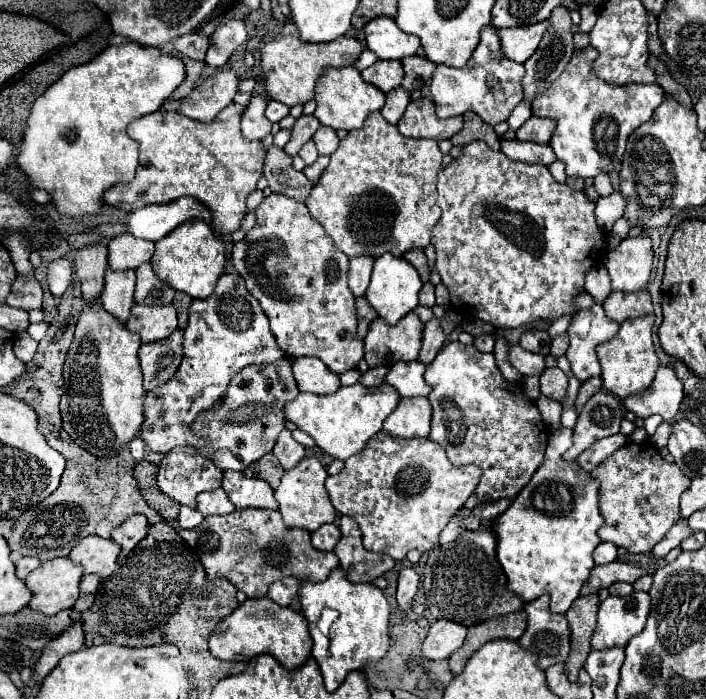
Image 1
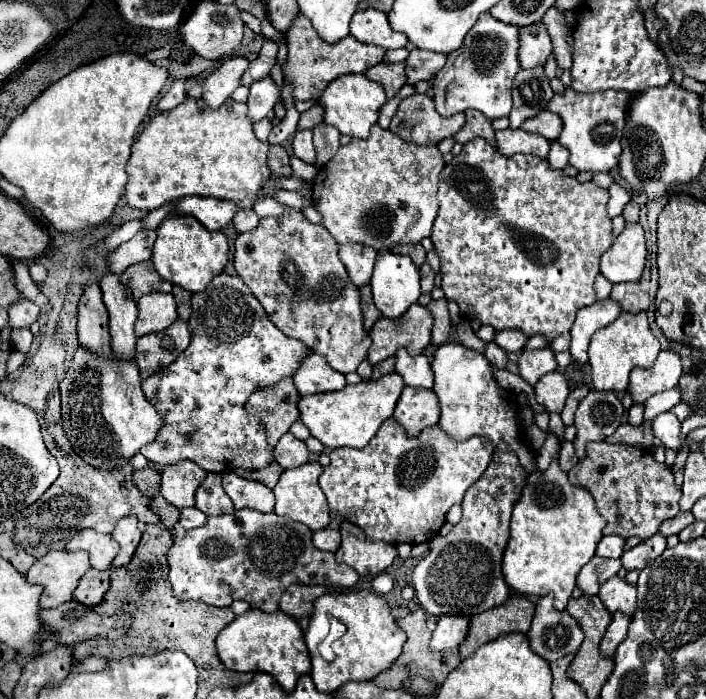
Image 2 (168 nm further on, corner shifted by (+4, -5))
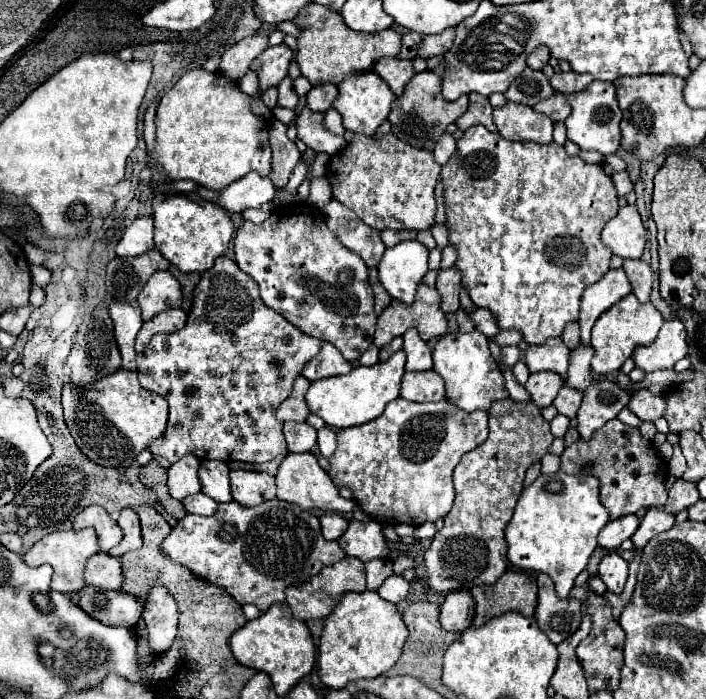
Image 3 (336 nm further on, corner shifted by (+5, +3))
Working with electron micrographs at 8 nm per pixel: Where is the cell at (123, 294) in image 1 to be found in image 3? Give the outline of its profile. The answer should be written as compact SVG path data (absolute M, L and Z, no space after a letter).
M110 304L110 318L114 322L114 336L122 354L122 368L136 370L136 334L142 328L140 308L132 304Z

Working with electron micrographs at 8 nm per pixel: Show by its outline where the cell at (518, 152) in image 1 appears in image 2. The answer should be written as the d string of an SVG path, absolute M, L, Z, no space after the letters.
M505 128L505 130L497 130L495 132L497 138L497 150L505 156L513 156L513 154L535 154L539 158L547 158L549 154L549 140L533 134L533 132L525 132L521 128L513 130L513 128Z

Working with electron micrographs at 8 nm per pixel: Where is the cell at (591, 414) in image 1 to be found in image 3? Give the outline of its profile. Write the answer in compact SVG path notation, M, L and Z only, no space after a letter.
M594 380L582 398L582 406L578 410L578 432L582 440L590 440L590 436L602 428L608 420L614 420L622 408L626 408L630 394L624 392L616 382L610 380Z

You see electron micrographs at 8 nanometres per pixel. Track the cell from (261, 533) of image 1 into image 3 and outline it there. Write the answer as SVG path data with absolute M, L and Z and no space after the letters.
M270 500L262 502L260 506L242 506L236 502L220 504L216 514L210 518L186 514L168 534L168 538L162 542L162 552L170 556L172 562L188 568L194 576L216 584L224 588L238 604L254 604L262 612L268 610L270 604L284 600L284 588L308 582L312 576L316 576L324 566L336 564L346 554L336 542L328 542L322 538L322 560L320 560L320 522L312 512L300 510L296 504L282 502L282 500Z

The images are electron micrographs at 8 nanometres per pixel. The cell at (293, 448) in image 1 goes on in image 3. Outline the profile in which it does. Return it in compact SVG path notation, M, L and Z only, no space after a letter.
M284 422L288 452L310 452L316 446L316 430L306 422Z

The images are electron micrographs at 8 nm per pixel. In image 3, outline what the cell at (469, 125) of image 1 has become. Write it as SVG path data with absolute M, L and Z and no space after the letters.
M470 94L470 104L468 104L468 110L464 116L460 116L456 120L456 126L466 132L468 128L476 126L476 124L482 124L486 126L490 132L496 132L496 126L492 122L492 106L488 102L488 98L484 96L478 96L478 94Z

